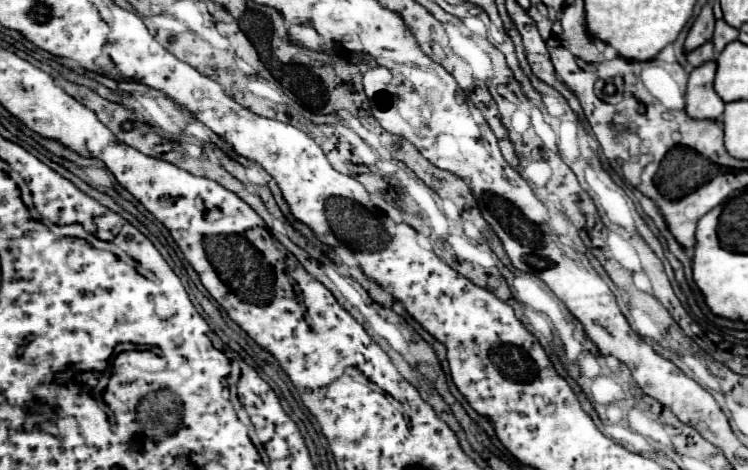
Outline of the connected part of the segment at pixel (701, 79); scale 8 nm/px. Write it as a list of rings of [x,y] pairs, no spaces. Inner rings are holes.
[[[709,60],[709,62],[691,70],[687,94],[685,94],[685,100],[687,100],[685,110],[691,118],[719,120],[723,116],[725,102],[719,98],[719,94],[713,88],[715,72],[717,72],[715,60]]]

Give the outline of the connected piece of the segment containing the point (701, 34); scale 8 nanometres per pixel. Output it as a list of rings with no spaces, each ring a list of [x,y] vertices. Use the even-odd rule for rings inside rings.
[[[705,4],[701,14],[697,16],[687,40],[685,40],[685,50],[693,50],[693,48],[699,48],[701,44],[705,44],[707,40],[711,40],[711,34],[713,34],[713,28],[715,28],[715,16],[713,16],[713,6],[711,4]]]

